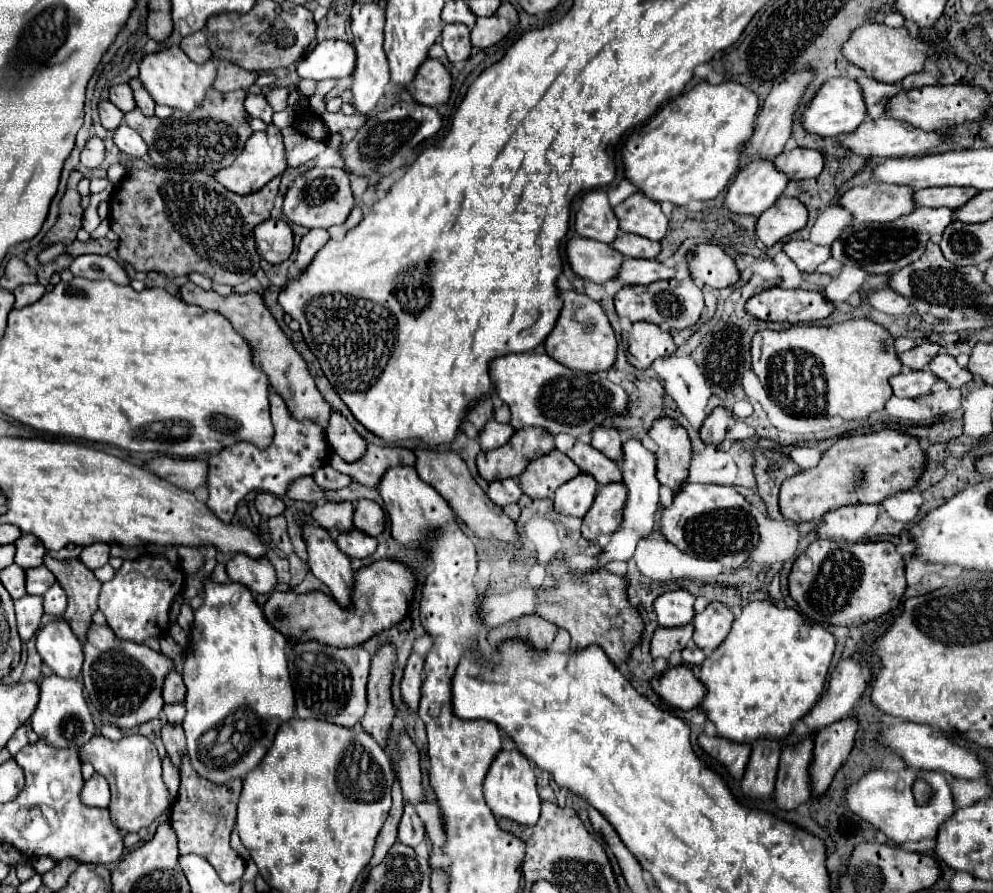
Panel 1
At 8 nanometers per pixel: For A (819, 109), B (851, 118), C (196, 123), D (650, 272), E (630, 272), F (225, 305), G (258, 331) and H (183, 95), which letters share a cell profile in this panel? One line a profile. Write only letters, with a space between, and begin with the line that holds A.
A B
C
D E
F G
H

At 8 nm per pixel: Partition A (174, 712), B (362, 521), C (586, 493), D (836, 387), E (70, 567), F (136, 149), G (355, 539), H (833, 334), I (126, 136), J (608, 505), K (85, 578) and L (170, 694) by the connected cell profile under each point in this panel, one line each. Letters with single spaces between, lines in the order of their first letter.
A
B
C
D H
E K
F I
G
J
L

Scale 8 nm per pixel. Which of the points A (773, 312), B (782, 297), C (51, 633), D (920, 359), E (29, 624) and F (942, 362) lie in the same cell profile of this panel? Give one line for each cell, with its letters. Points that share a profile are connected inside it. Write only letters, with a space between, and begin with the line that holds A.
A B
C
D
E
F

